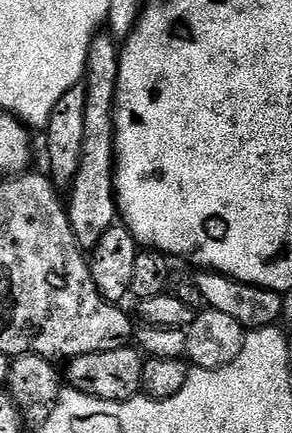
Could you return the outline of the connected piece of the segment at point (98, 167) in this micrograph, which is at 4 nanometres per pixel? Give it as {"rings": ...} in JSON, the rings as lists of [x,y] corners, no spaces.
{"rings":[[[99,33],[91,42],[87,54],[87,73],[85,76],[85,141],[81,145],[81,165],[77,177],[69,188],[71,200],[66,200],[67,216],[79,246],[84,249],[94,248],[102,235],[117,223],[117,196],[115,193],[115,94],[119,76],[120,44],[114,35]]]}

